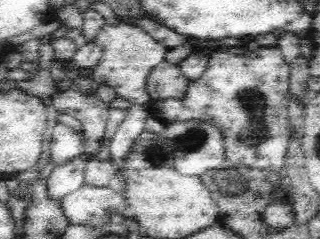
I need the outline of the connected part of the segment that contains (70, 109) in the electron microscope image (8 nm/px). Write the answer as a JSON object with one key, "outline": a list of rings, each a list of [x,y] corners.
{"outline":[[[59,90],[52,98],[52,105],[59,113],[68,114],[81,123],[86,142],[102,141],[110,107],[95,94]]]}

